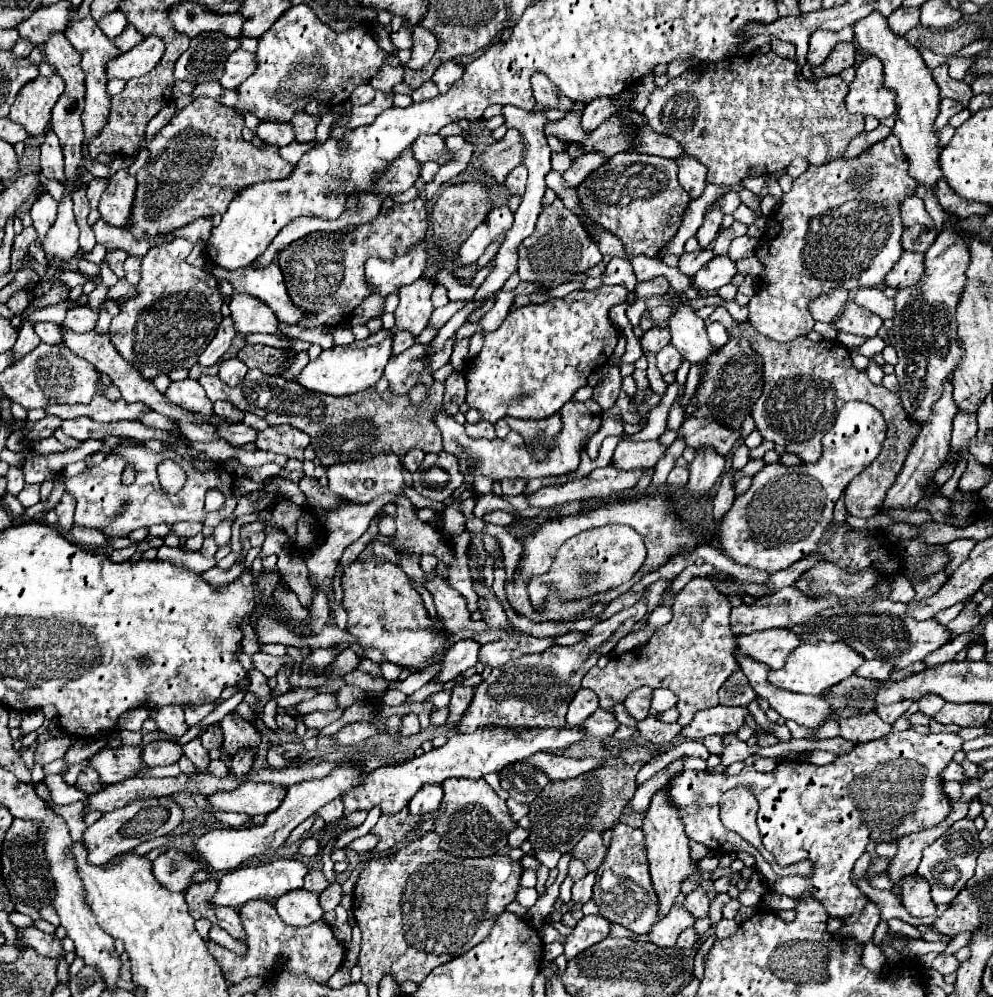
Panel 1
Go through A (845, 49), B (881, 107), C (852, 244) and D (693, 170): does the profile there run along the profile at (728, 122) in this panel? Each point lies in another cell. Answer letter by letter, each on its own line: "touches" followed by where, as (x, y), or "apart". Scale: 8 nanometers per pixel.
A: touches (827, 76)
B: touches (847, 108)
C: touches (827, 162)
D: touches (698, 162)

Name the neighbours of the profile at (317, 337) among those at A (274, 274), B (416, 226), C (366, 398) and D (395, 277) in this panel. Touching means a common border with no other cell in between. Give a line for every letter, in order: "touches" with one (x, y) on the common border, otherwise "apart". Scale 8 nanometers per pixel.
A: touches (289, 324)
B: touches (314, 326)
C: apart
D: apart

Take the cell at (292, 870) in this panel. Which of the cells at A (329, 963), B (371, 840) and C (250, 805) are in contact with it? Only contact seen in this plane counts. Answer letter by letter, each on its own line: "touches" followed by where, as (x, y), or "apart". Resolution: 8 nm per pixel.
A: touches (256, 899)
B: apart
C: apart

